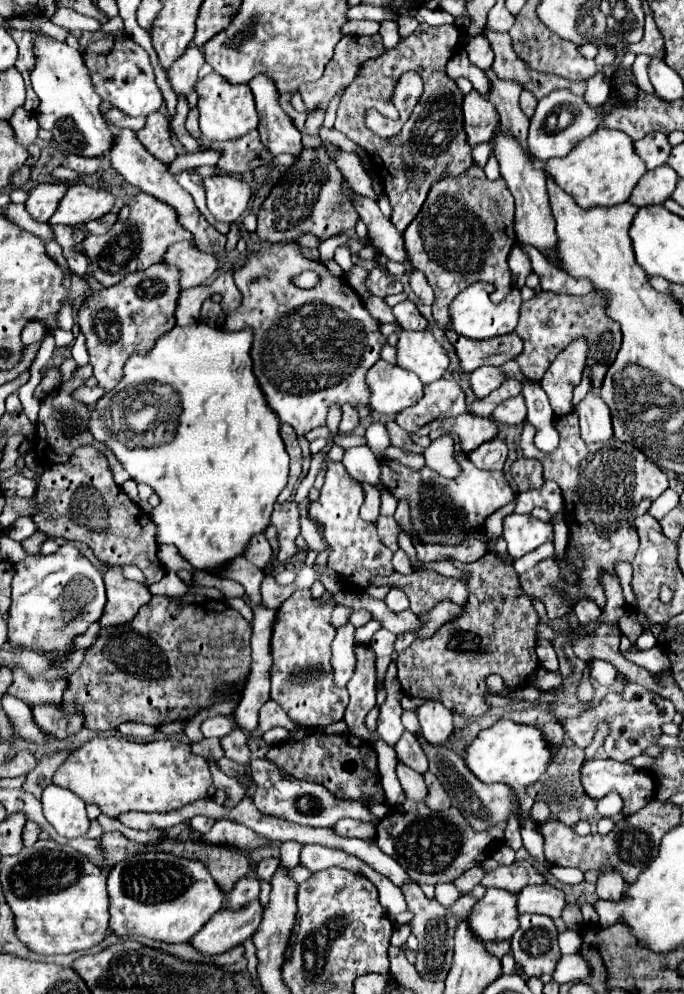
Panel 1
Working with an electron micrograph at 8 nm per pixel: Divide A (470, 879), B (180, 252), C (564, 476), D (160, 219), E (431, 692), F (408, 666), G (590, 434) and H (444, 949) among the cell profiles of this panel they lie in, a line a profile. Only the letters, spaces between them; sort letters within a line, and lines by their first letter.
A
B
C
D
E F
G
H

